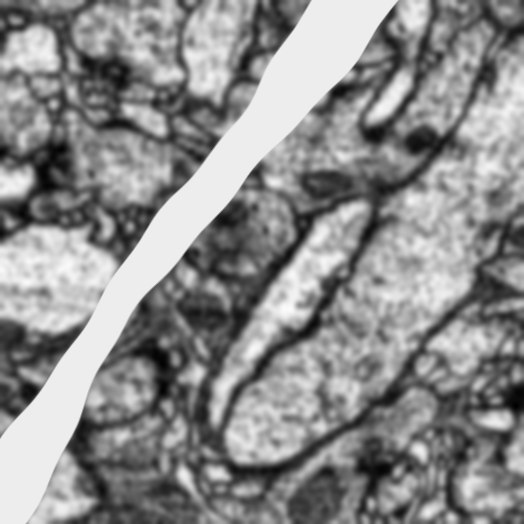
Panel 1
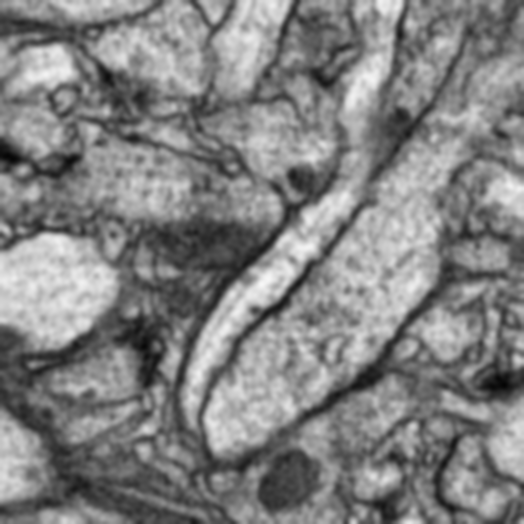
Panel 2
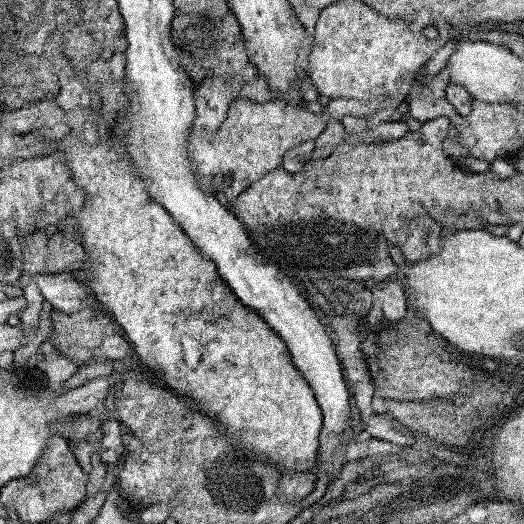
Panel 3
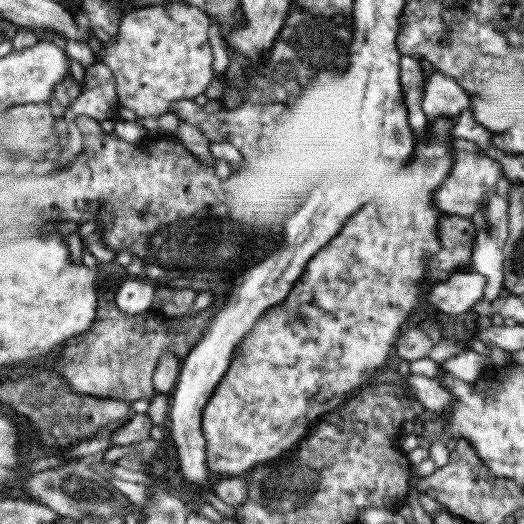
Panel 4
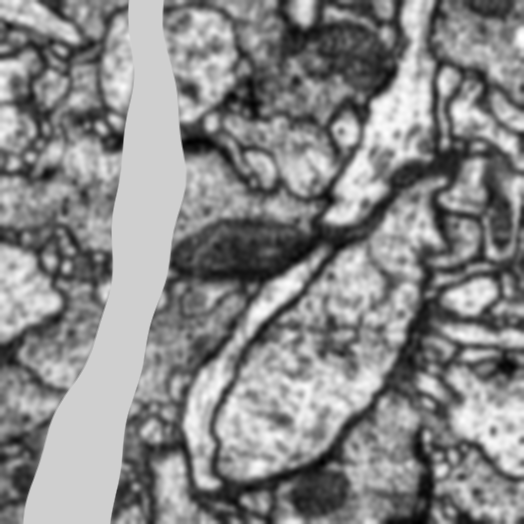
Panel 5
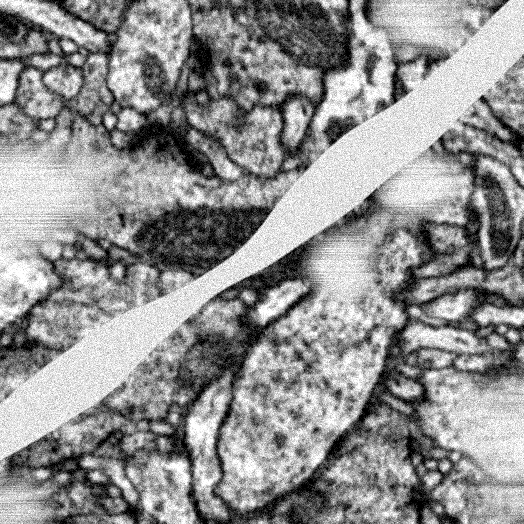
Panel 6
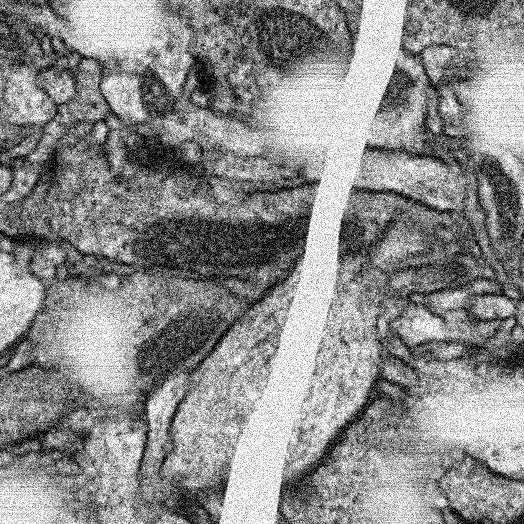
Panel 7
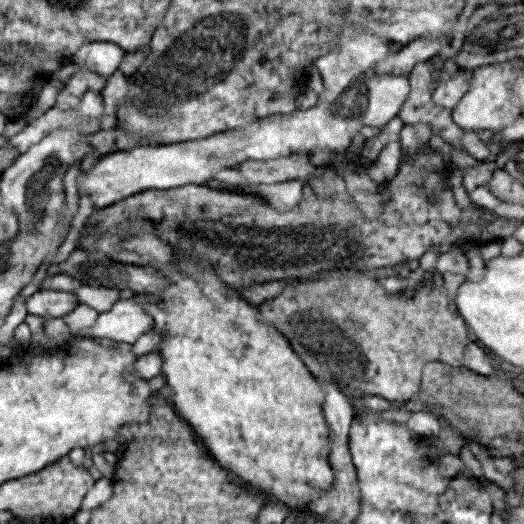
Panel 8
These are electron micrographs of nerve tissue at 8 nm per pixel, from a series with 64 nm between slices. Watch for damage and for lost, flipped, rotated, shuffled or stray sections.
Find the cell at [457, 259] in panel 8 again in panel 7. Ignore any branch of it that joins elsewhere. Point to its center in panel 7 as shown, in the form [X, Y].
[49, 252]

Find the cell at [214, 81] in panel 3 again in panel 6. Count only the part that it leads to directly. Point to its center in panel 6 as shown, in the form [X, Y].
[296, 112]

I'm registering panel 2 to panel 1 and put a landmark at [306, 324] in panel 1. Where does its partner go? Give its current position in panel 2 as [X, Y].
[273, 303]

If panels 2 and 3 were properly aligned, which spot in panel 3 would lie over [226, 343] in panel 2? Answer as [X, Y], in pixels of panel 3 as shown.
[297, 343]

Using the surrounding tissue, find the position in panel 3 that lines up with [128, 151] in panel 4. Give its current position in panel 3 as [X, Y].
[395, 151]

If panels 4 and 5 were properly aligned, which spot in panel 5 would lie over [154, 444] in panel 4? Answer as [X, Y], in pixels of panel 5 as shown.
[170, 446]

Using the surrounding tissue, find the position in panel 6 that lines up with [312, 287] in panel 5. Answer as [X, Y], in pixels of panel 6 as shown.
[308, 300]

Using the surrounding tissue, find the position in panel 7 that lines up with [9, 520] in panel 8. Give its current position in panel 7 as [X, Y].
[523, 522]

